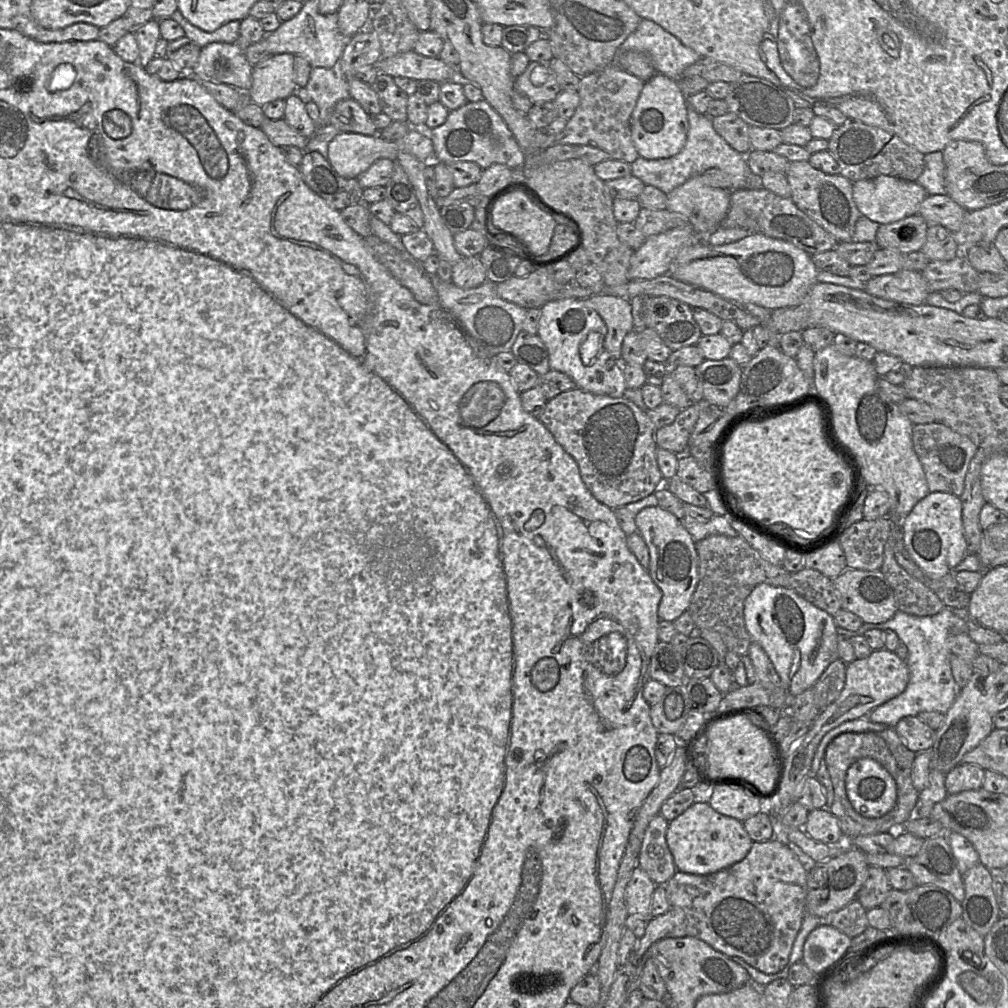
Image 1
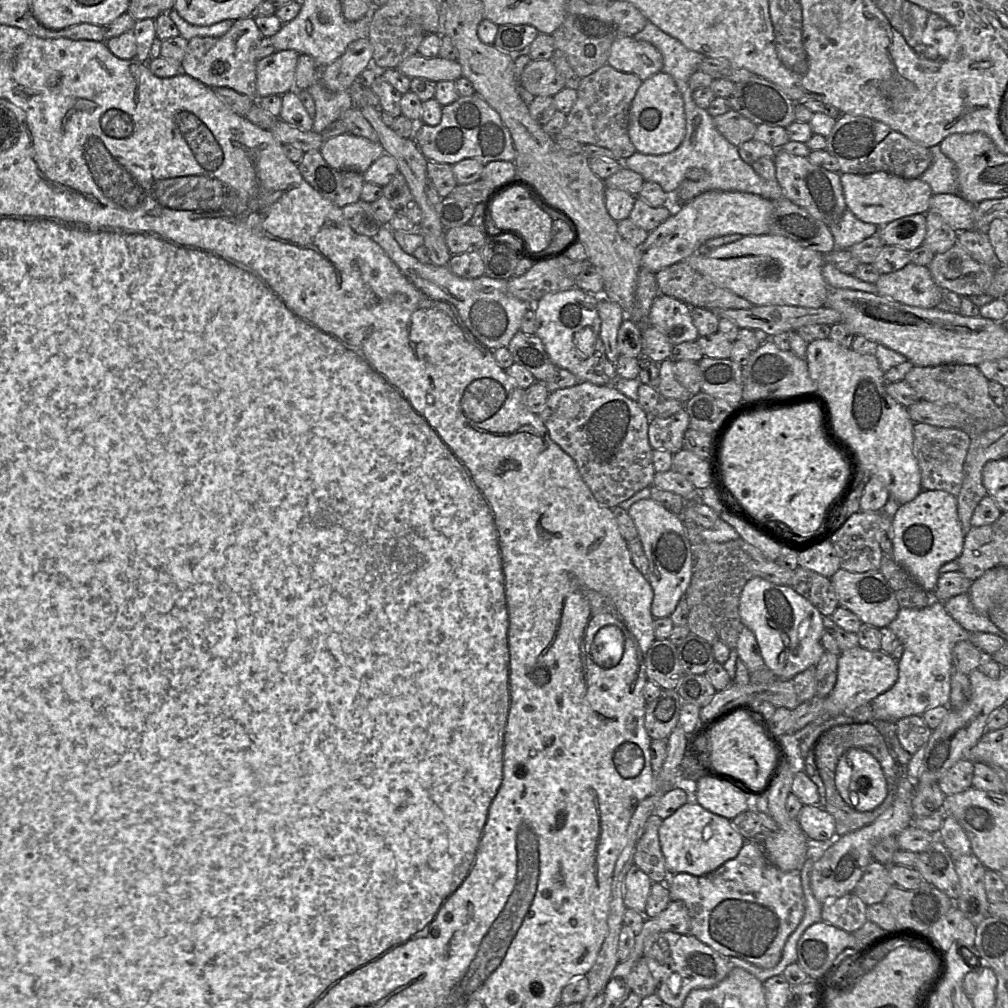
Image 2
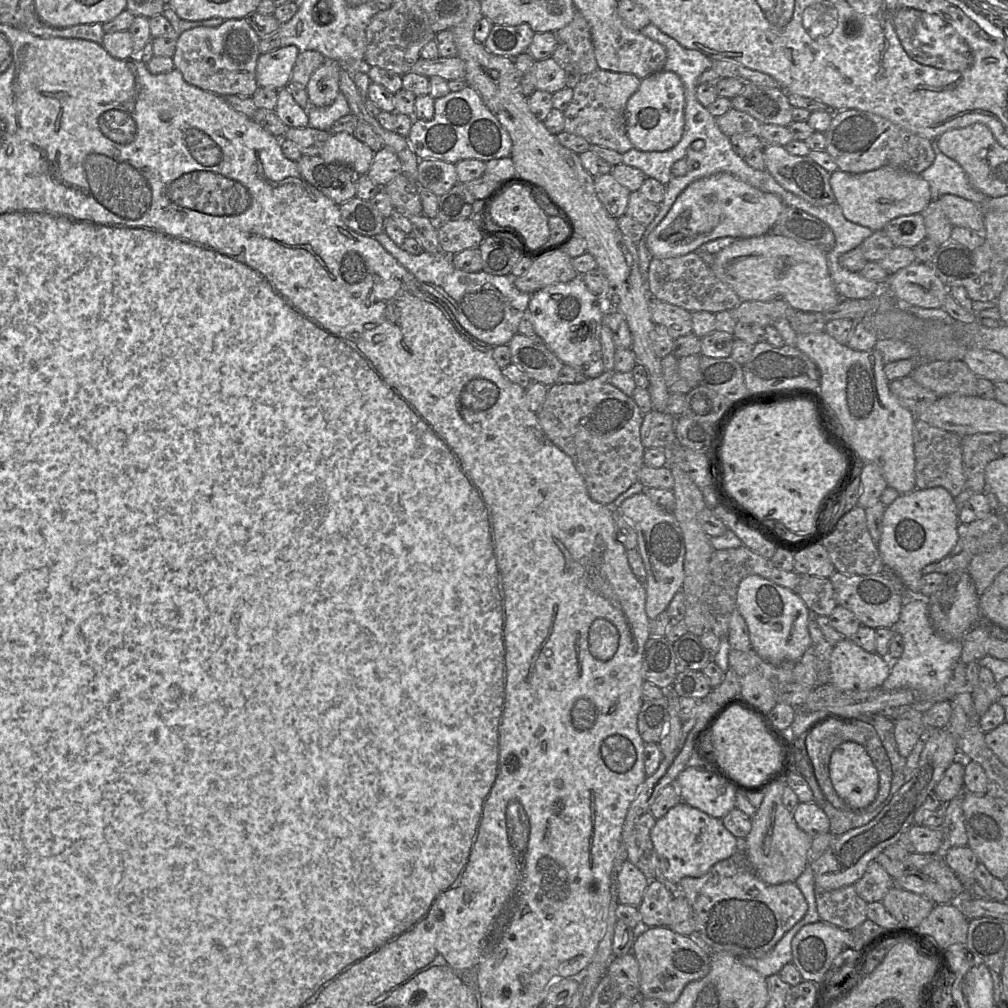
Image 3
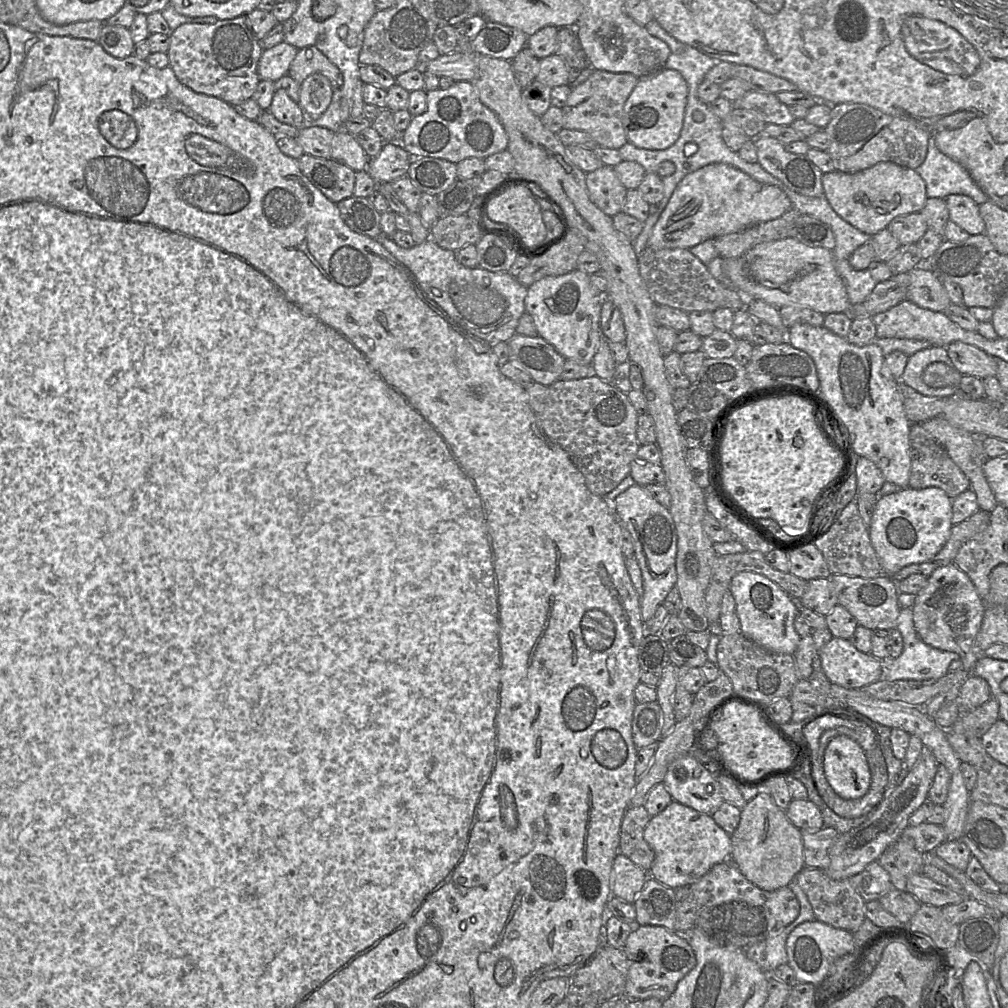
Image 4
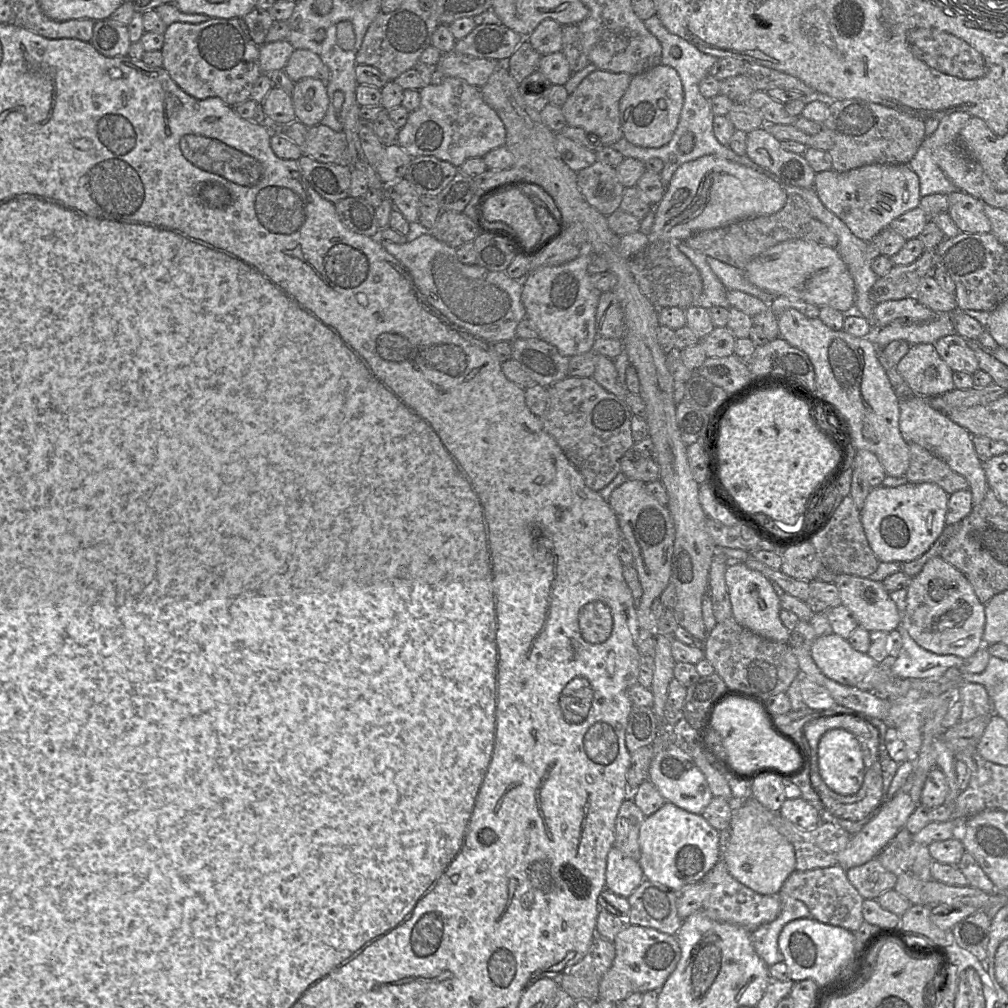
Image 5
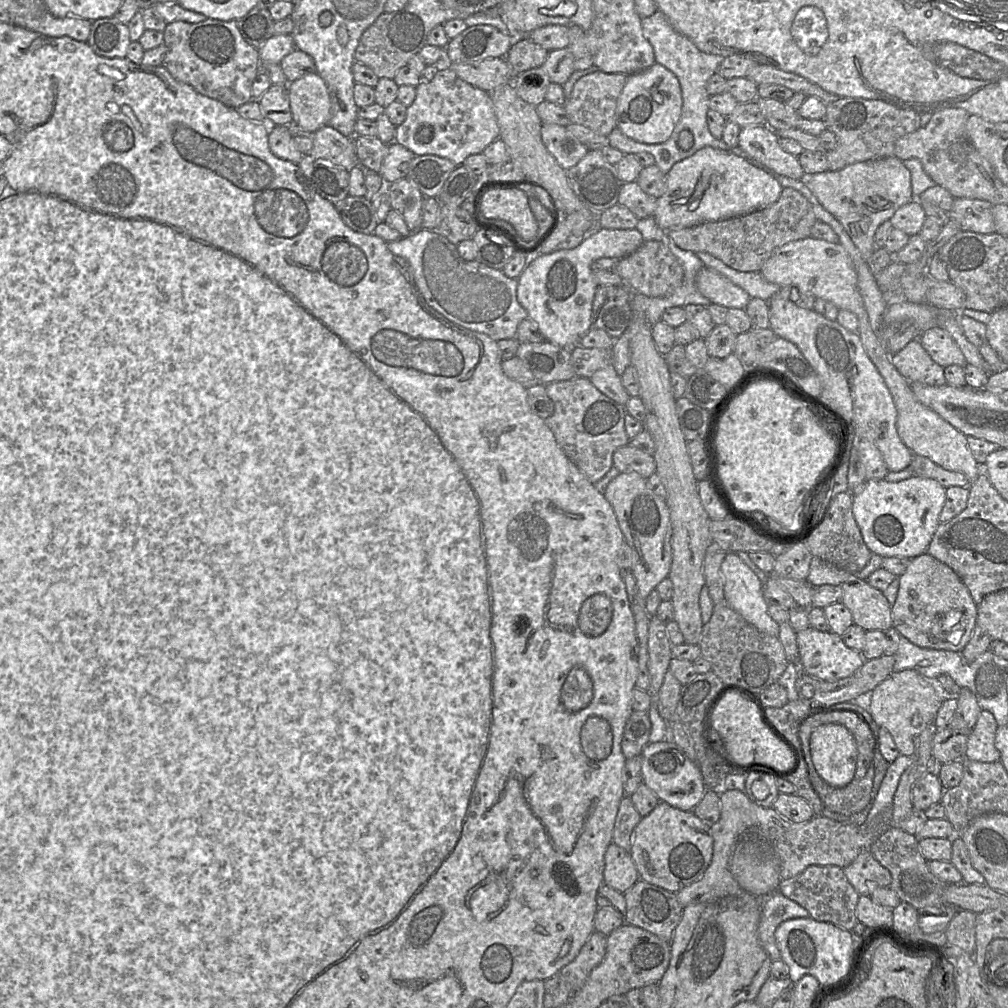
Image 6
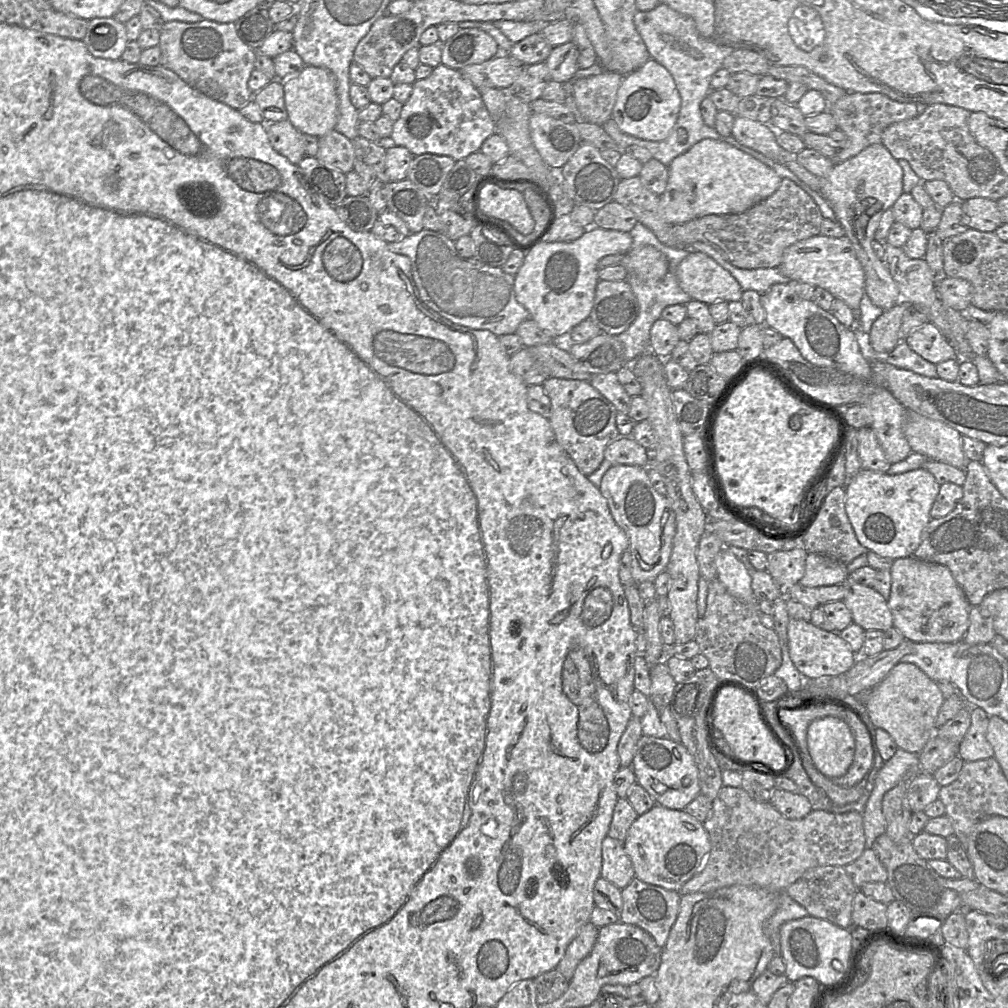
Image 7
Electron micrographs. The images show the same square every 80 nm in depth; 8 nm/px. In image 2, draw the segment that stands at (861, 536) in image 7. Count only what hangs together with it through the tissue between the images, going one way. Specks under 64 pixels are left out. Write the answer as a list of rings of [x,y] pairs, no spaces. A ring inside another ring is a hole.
[[[922,489],[912,501],[899,506],[892,518],[892,529],[892,552],[894,560],[927,592],[933,594],[940,575],[940,568],[947,562],[957,559],[963,550],[964,532],[958,517],[956,497],[943,490]]]

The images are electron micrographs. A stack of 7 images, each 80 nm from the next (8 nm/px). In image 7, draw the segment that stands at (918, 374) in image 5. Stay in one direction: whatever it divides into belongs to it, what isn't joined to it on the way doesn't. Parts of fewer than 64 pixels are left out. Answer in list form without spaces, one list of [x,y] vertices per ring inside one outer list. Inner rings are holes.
[[[900,341],[890,353],[880,357],[897,368],[910,370],[929,378],[938,377],[936,364],[914,352],[905,341]]]

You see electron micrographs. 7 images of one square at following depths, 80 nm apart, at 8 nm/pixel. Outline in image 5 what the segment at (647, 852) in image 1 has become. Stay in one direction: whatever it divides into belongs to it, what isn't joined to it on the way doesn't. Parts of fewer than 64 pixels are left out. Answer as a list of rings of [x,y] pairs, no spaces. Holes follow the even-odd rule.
[[[630,795],[620,806],[615,822],[614,846],[637,862],[641,856],[639,831],[644,818]]]

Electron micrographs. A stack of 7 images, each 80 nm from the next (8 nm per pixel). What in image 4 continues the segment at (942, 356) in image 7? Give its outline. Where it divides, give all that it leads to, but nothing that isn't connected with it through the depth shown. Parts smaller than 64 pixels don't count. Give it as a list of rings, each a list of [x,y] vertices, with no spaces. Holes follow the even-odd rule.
[[[961,341],[950,343],[947,353],[952,365],[962,374],[978,378],[995,376],[997,373],[997,360],[976,346]]]

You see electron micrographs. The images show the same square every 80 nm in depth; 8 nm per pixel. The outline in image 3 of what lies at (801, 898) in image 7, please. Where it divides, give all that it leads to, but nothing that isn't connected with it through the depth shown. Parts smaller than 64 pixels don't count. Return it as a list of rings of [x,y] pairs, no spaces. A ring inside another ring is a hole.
[[[853,885],[834,890],[815,886],[815,900],[820,921],[831,923],[844,930],[853,930],[866,919],[867,904]]]

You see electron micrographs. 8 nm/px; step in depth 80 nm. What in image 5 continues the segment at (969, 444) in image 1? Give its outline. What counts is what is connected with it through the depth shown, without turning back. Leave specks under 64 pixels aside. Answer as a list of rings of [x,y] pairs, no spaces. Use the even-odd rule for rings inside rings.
[[[908,443],[909,468],[906,472],[910,483],[934,483],[950,495],[969,489],[965,477],[953,471],[949,465],[916,443]]]

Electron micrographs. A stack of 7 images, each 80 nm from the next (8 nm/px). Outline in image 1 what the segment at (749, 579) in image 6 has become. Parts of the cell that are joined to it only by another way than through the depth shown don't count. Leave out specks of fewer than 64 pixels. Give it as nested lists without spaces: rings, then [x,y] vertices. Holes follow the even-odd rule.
[[[758,584],[744,601],[744,622],[751,642],[757,642],[773,663],[791,697],[812,688],[828,665],[838,659],[837,626],[834,618],[789,588]]]

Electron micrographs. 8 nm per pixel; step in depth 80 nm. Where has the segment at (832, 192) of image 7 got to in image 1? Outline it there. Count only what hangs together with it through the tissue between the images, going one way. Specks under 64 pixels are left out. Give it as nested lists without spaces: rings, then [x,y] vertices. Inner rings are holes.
[[[880,175],[872,179],[859,180],[853,185],[853,200],[860,213],[879,224],[889,224],[915,215],[927,191],[915,181],[907,181],[893,176]]]

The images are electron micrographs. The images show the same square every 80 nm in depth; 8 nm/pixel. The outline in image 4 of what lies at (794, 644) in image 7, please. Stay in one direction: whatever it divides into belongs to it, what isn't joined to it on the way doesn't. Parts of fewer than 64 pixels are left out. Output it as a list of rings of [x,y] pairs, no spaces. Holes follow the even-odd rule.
[[[833,637],[818,657],[826,677],[848,689],[861,689],[882,678],[882,661],[857,650],[847,639]]]

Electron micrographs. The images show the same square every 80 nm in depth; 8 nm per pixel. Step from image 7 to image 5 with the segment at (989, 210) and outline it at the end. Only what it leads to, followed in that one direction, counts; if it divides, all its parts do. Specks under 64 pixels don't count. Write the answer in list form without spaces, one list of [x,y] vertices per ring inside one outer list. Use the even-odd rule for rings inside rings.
[[[955,191],[947,196],[948,213],[962,232],[991,232],[983,201],[962,191]]]

